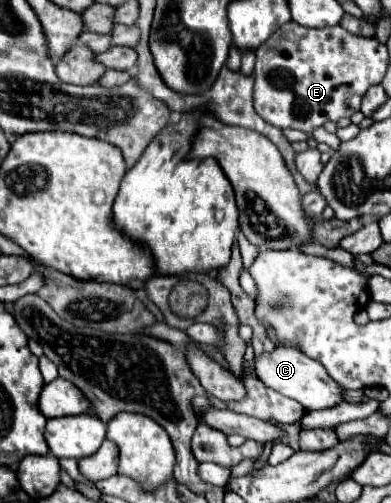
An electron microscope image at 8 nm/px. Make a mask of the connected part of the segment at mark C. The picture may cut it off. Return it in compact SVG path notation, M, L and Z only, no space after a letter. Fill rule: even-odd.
M274 349L270 355L264 353L262 357L256 359L256 373L258 377L264 381L264 385L272 387L274 391L300 401L300 405L304 405L306 411L320 411L320 409L332 409L340 403L344 403L344 387L336 385L336 381L332 381L332 377L328 377L324 365L320 365L318 361L306 357L304 353L296 351L296 349Z

